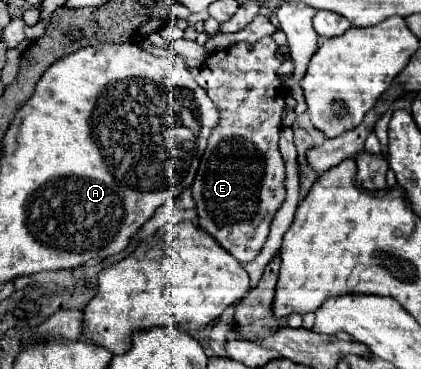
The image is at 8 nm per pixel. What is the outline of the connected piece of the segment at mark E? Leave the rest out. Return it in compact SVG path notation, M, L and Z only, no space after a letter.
M261 38L253 44L237 42L211 54L195 78L219 110L219 122L209 136L193 182L199 226L241 264L251 262L261 252L271 220L285 200L285 164L279 152L285 88L277 76L281 62L275 50L273 38Z

